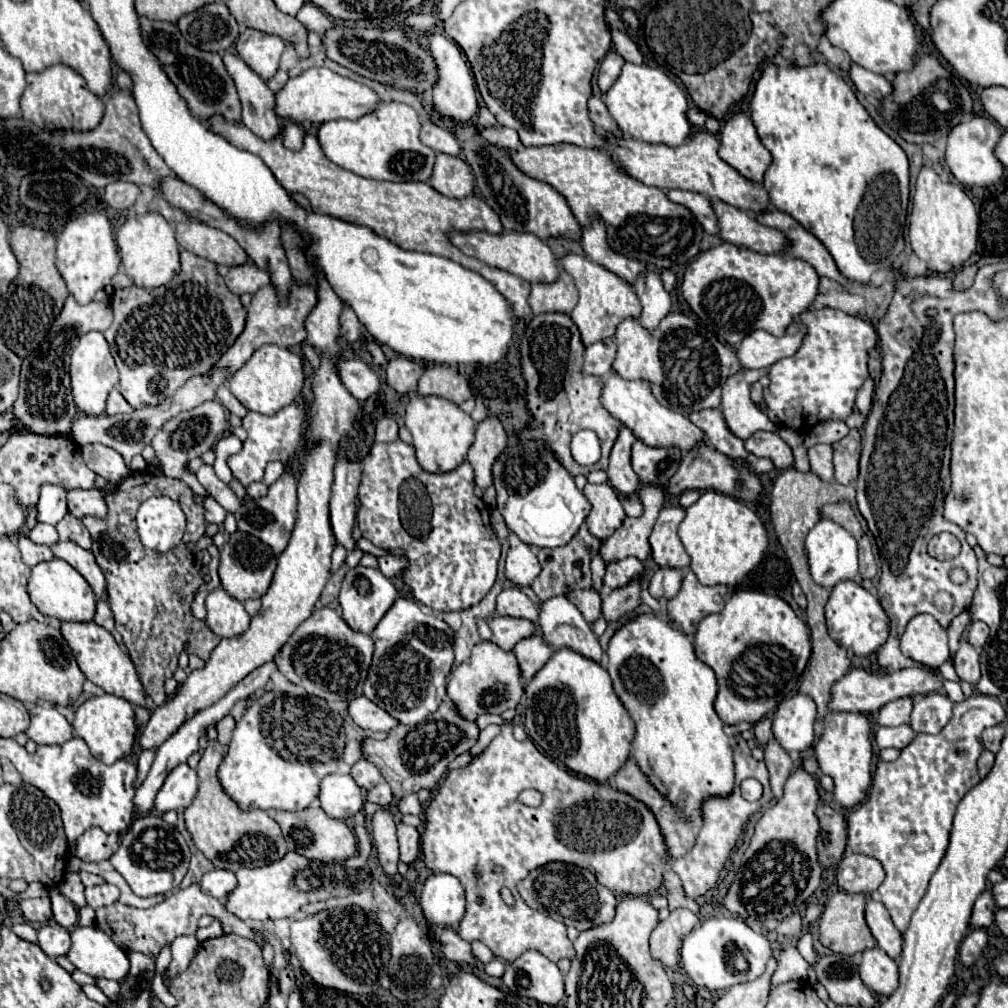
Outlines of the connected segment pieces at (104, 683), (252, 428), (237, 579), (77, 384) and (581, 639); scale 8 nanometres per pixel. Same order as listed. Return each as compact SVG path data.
M62 622L60 632L68 642L68 646L72 648L72 654L88 680L92 680L108 694L126 698L130 704L138 704L138 706L144 704L144 688L134 670L134 664L130 656L122 652L122 648L116 644L116 640L108 630L100 628L96 622Z
M296 402L292 406L282 408L274 416L264 416L258 412L248 412L246 418L242 420L242 428L248 432L248 438L244 442L244 448L240 454L230 456L228 466L232 468L234 478L238 478L244 486L262 480L264 468L272 460L280 460L284 464L290 464L292 458L296 456L298 444L304 436L304 402Z
M236 530L234 534L230 534L230 540L224 544L224 548L220 550L220 580L224 590L234 596L236 600L244 602L248 598L262 598L264 592L268 590L272 576L276 570L276 556L274 552L256 536L248 534L248 532L240 532Z
M88 332L80 338L78 346L72 352L70 380L72 380L72 396L80 412L88 416L106 414L106 398L108 398L108 392L118 384L118 368L110 354L110 346L100 332Z
M566 594L542 602L538 624L552 650L572 648L586 658L600 662L602 648L598 644L598 636L590 630L588 622Z

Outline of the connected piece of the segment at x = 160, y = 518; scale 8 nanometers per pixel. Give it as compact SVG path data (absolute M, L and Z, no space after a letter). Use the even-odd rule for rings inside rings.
M162 496L142 502L136 514L136 524L140 540L146 548L168 552L182 540L186 518L178 502Z

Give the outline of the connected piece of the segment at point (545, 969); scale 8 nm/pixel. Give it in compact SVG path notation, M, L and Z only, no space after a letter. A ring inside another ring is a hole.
M526 950L514 962L506 964L502 980L510 992L544 1004L556 1006L564 998L564 980L558 966L536 950Z

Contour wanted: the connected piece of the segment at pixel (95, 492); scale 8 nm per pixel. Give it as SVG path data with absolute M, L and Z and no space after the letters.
M98 488L70 490L68 492L68 512L76 518L84 518L84 516L104 518L108 512L106 502L104 502L104 494Z

